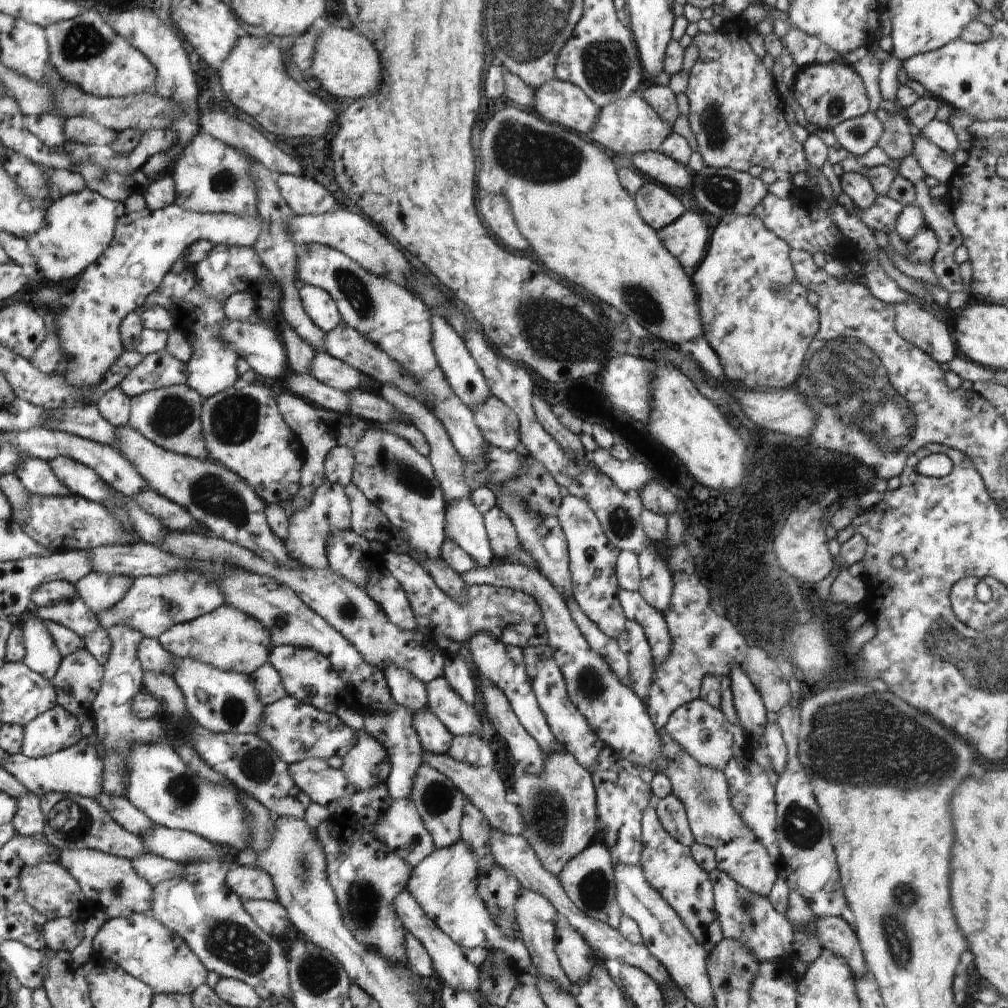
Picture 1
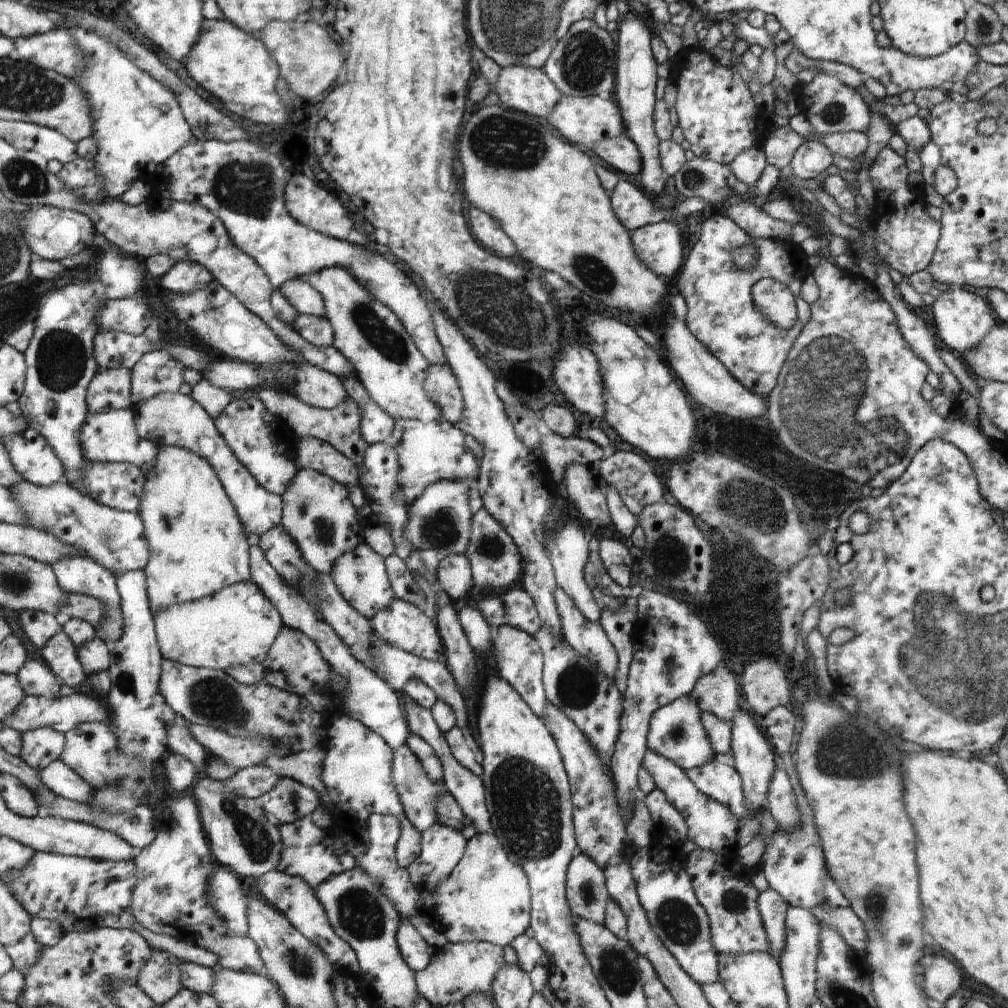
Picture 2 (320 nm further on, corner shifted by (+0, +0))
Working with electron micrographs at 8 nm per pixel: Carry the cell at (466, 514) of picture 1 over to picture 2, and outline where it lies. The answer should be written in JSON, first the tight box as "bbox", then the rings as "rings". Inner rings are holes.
{"bbox":[406,479,473,571],"rings":[[[438,479],[410,504],[410,522],[406,526],[406,536],[420,550],[428,571],[436,571],[439,562],[446,555],[465,554],[473,515],[468,506],[470,488],[472,486],[464,479]]]}

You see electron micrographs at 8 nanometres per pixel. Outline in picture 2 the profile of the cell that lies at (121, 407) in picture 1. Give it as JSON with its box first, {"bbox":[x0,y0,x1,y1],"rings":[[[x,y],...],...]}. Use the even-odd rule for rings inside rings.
{"bbox":[87,366,133,414],"rings":[[[121,366],[99,371],[90,382],[87,402],[90,414],[133,407],[131,369]]]}

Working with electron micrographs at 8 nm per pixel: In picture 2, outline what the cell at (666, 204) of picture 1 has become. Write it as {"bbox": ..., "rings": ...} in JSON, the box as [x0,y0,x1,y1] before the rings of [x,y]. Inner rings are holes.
{"bbox":[610,176,672,233],"rings":[[[621,176],[610,194],[610,202],[618,220],[630,233],[646,225],[670,220],[672,214],[671,210],[654,206],[644,190]]]}

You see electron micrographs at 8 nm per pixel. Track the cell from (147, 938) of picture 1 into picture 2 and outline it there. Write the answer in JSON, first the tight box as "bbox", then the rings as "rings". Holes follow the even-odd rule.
{"bbox":[136,948,183,1007],"rings":[[[153,948],[151,959],[143,966],[136,983],[146,996],[162,1007],[183,988],[180,960]]]}

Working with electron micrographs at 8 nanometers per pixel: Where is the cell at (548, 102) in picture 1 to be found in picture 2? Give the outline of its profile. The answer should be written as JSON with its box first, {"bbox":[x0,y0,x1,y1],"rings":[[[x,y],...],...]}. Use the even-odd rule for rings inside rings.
{"bbox":[492,65,562,118],"rings":[[[524,65],[504,67],[492,90],[504,107],[542,118],[547,118],[562,96],[542,69]]]}

